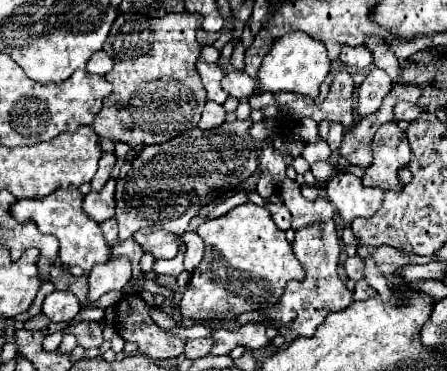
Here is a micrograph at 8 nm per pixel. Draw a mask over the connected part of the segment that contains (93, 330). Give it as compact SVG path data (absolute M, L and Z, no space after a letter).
M70 322L64 330L64 334L76 336L78 344L82 348L98 348L102 340L102 322Z

